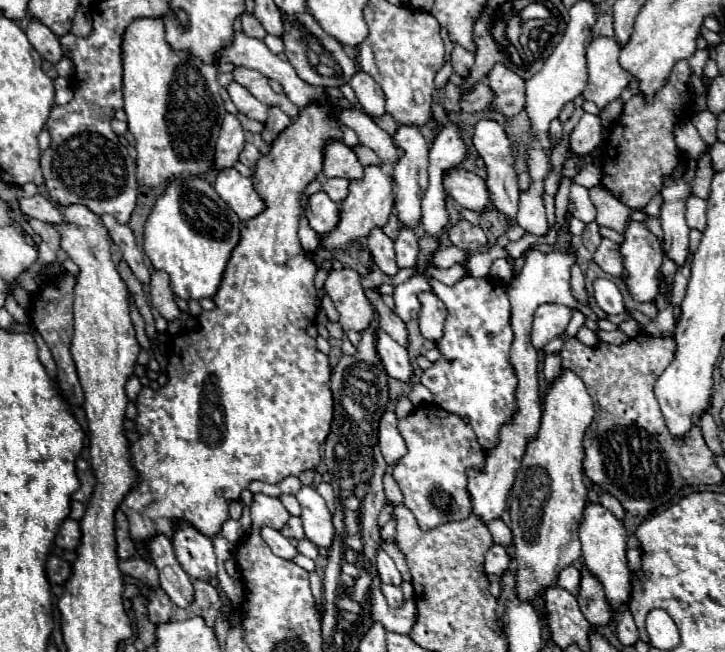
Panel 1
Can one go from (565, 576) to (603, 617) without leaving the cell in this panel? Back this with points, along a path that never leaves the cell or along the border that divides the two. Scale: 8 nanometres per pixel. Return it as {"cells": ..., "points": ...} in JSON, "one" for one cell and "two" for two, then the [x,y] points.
{"cells":"two","points":[[577,596],[579,595],[582,580],[581,570]]}

